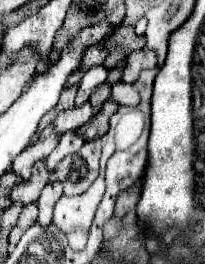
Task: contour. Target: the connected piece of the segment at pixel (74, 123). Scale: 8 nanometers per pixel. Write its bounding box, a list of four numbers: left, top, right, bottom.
[53,102,93,134]

